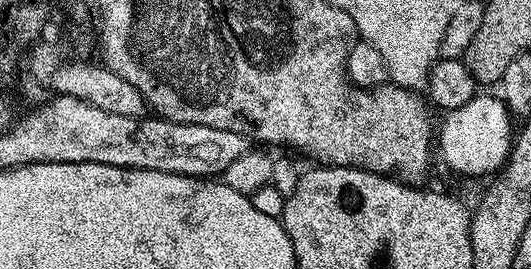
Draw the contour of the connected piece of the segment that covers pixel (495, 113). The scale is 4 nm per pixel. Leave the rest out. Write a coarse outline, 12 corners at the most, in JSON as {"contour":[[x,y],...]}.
{"contour":[[495,95],[450,109],[439,157],[465,177],[509,159],[514,118]]}

